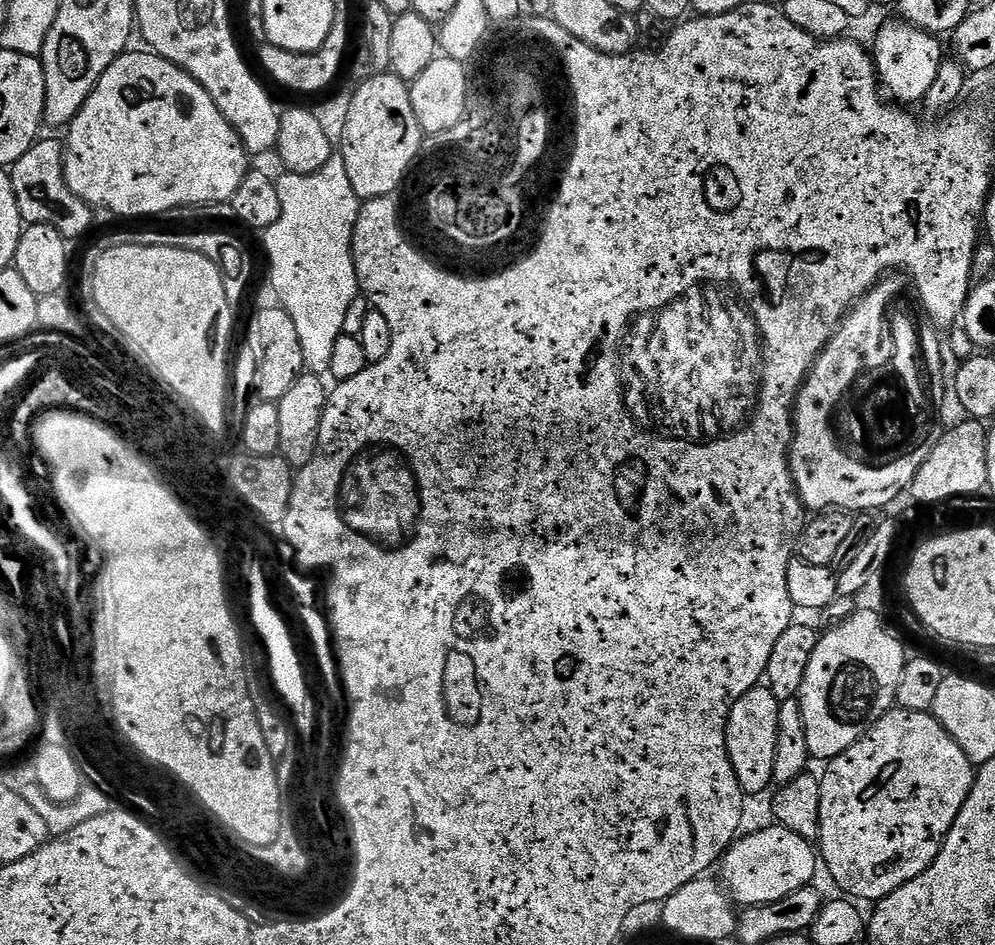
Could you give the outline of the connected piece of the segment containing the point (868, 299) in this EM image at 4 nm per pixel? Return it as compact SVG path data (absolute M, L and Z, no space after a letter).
M884 278L876 287L871 288L853 304L851 310L844 316L842 323L837 328L837 332L832 336L830 342L820 352L816 359L815 366L809 372L804 384L800 387L799 394L796 396L795 406L793 408L793 436L792 444L788 452L788 465L791 470L791 478L795 482L796 492L800 496L805 509L812 512L821 512L829 510L849 511L852 504L856 504L856 496L860 496L860 488L868 488L868 496L864 496L864 509L866 512L874 512L885 509L884 500L880 500L880 476L866 476L866 470L860 468L858 464L850 462L846 456L840 452L834 452L834 440L830 432L834 428L835 414L839 409L843 399L851 391L856 381L861 379L862 375L881 369L887 363L887 355L884 352L884 342L888 328L888 312L894 302L894 298L903 290L904 284L896 278Z

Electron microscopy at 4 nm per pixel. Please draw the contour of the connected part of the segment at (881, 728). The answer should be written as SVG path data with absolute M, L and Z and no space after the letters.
M893 707L891 712L887 712L879 722L872 725L861 740L854 742L854 746L850 746L842 754L835 756L833 760L827 761L825 768L828 769L822 772L820 781L822 810L820 811L820 834L818 837L818 852L822 857L823 867L824 864L828 867L833 882L844 891L841 893L845 897L855 898L857 901L872 900L871 902L885 900L887 896L894 894L894 890L906 886L906 882L918 878L918 874L922 874L932 865L974 786L977 773L970 758L966 758L966 754L962 754L962 746L958 746L958 742L954 742L954 738L950 738L948 731L937 722L931 712L911 712L898 707Z

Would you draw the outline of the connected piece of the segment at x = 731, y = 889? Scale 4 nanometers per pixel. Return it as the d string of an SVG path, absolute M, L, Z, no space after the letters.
M771 827L749 836L741 835L722 857L722 884L737 905L778 902L778 898L786 898L786 894L794 894L794 890L802 890L815 881L812 879L816 876L816 864L818 868L818 852L813 841L800 837L793 830Z

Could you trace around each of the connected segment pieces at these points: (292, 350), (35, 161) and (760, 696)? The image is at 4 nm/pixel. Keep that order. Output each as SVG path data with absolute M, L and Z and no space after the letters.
M279 306L273 308L260 308L252 316L248 324L248 348L252 351L252 368L256 371L256 392L261 401L278 402L290 386L305 371L304 359L302 358L302 342L298 339L298 329L294 327L294 318L286 314L286 310Z
M47 138L37 140L34 146L30 146L30 150L26 150L26 154L22 154L22 158L18 158L16 164L11 165L10 175L14 198L25 225L54 226L54 230L61 232L69 242L75 242L79 236L87 234L94 209L68 188L64 177L64 144L61 141Z
M757 686L746 690L728 715L726 726L726 750L734 766L734 774L740 783L740 789L749 797L773 787L774 754L778 750L778 710L780 700L767 686Z

